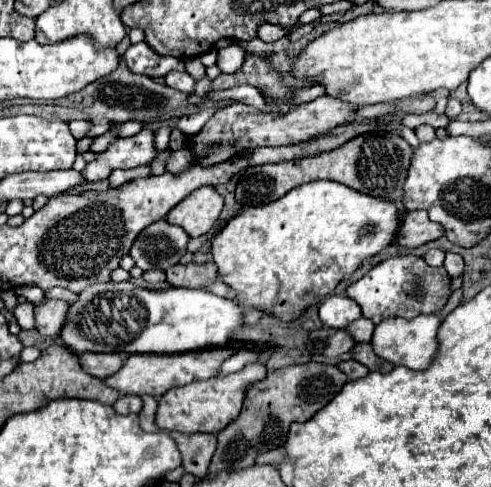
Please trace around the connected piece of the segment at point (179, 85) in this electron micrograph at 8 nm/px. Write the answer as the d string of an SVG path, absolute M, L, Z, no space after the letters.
M172 71L170 75L166 75L166 85L192 95L194 87L196 87L196 81L186 71Z

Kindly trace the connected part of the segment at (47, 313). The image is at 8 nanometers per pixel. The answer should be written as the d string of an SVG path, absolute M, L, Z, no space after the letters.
M44 299L40 307L34 309L36 313L36 331L48 337L58 337L62 331L62 323L66 321L66 311L68 311L66 301L52 301Z

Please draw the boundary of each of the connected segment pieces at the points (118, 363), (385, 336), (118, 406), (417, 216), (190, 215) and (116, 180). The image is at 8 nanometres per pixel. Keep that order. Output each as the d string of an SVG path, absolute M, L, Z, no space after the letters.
M82 353L78 355L86 373L104 379L122 367L122 357L118 353Z
M418 315L414 319L404 319L404 317L386 319L374 329L372 335L374 353L382 359L388 359L394 365L404 365L416 371L426 369L432 365L438 351L438 337L436 337L438 327L440 327L440 319L436 315Z
M122 395L114 403L116 413L140 413L140 409L142 409L142 399L136 395Z
M412 211L412 213L406 213L400 229L398 229L398 235L396 235L396 241L402 245L402 247L420 247L428 241L434 241L438 237L442 237L444 231L442 231L442 225L434 223L428 219L428 213L426 211Z
M202 187L170 209L166 221L182 227L190 237L200 237L210 231L222 211L222 205L224 199L214 191L214 187Z
M114 169L114 171L110 171L110 185L112 187L118 187L118 185L122 185L122 183L126 183L126 181L132 181L132 179L136 179L136 173L134 173L134 169L130 169L130 171L124 171L124 169Z

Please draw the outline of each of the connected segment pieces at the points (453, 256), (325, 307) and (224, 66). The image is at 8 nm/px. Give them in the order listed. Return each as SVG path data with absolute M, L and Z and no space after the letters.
M446 253L446 261L444 261L444 269L446 273L454 279L460 277L464 271L464 259L458 253Z
M330 295L322 301L318 315L324 325L334 327L334 329L344 329L348 323L356 321L362 315L362 311L350 297Z
M232 43L232 45L218 51L218 63L216 65L220 67L222 73L236 73L244 63L244 55L246 55L244 49L240 45Z

